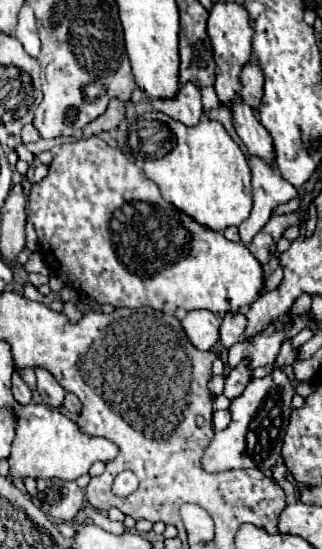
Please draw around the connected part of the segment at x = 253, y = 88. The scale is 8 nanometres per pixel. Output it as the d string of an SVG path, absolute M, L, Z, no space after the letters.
M249 60L249 64L245 64L243 72L241 72L241 98L251 104L253 110L257 110L261 106L261 98L263 98L263 84L265 84L265 74L261 70L261 66L257 64L257 60Z

